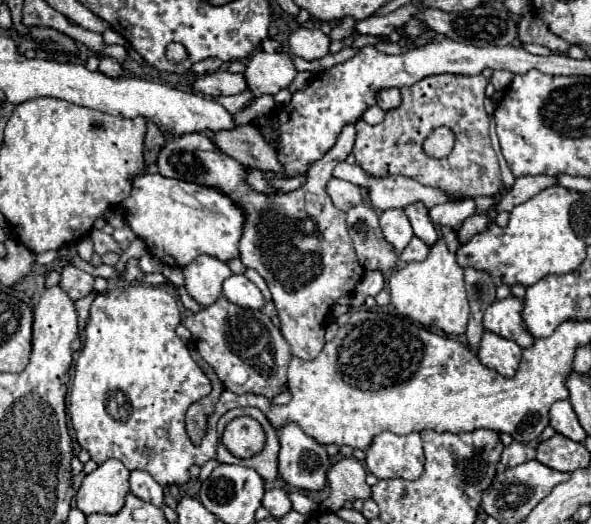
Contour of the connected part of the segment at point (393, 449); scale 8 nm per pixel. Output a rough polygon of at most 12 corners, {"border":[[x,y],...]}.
{"border":[[384,431],[366,451],[378,479],[418,479],[424,473],[420,433]]}

